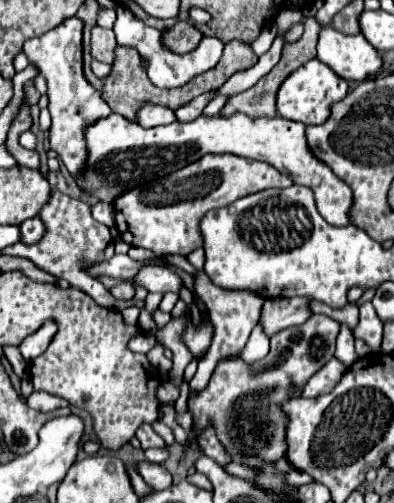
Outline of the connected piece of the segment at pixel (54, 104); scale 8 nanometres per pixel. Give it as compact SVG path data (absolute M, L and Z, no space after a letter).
M72 16L64 20L54 30L46 32L44 36L32 38L24 44L24 54L28 56L30 64L36 66L36 70L46 78L48 84L48 110L52 116L50 126L50 150L58 152L66 168L72 176L76 176L86 158L86 142L84 142L84 130L96 122L96 118L108 116L112 110L102 100L102 94L86 80L82 70L82 28L84 22L78 16Z

